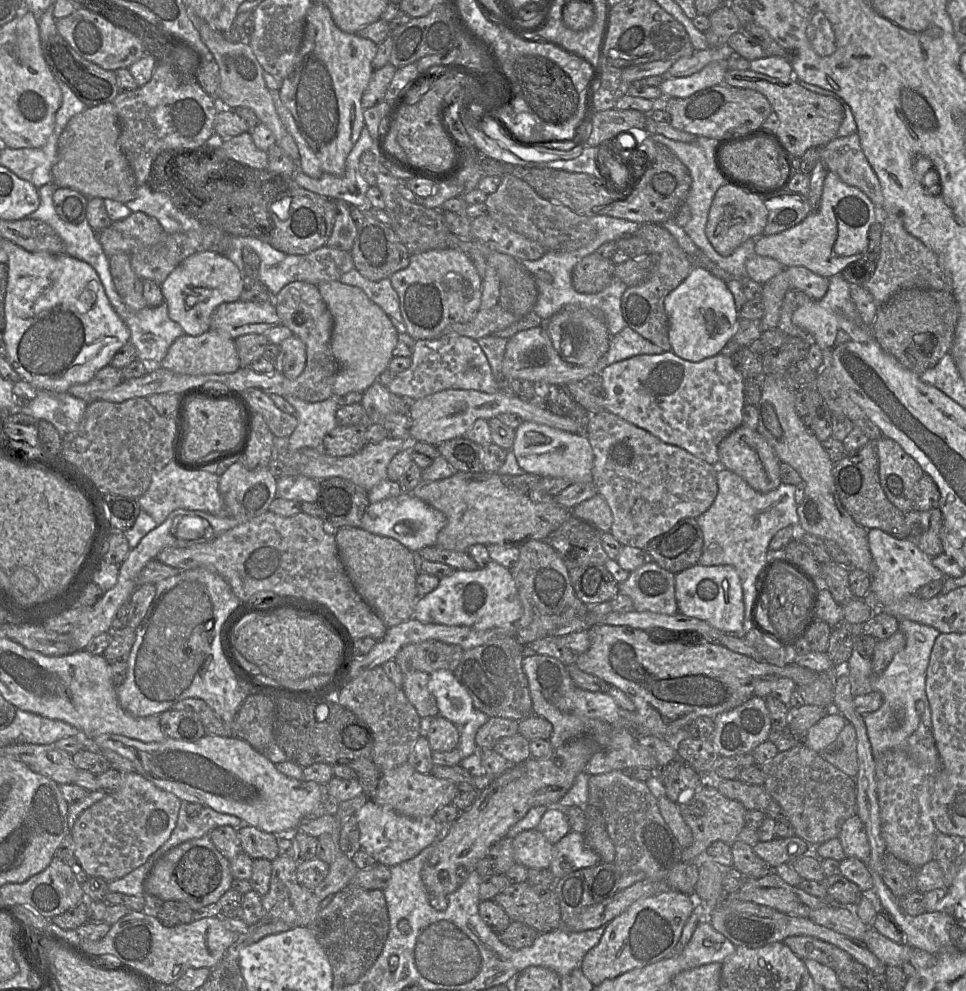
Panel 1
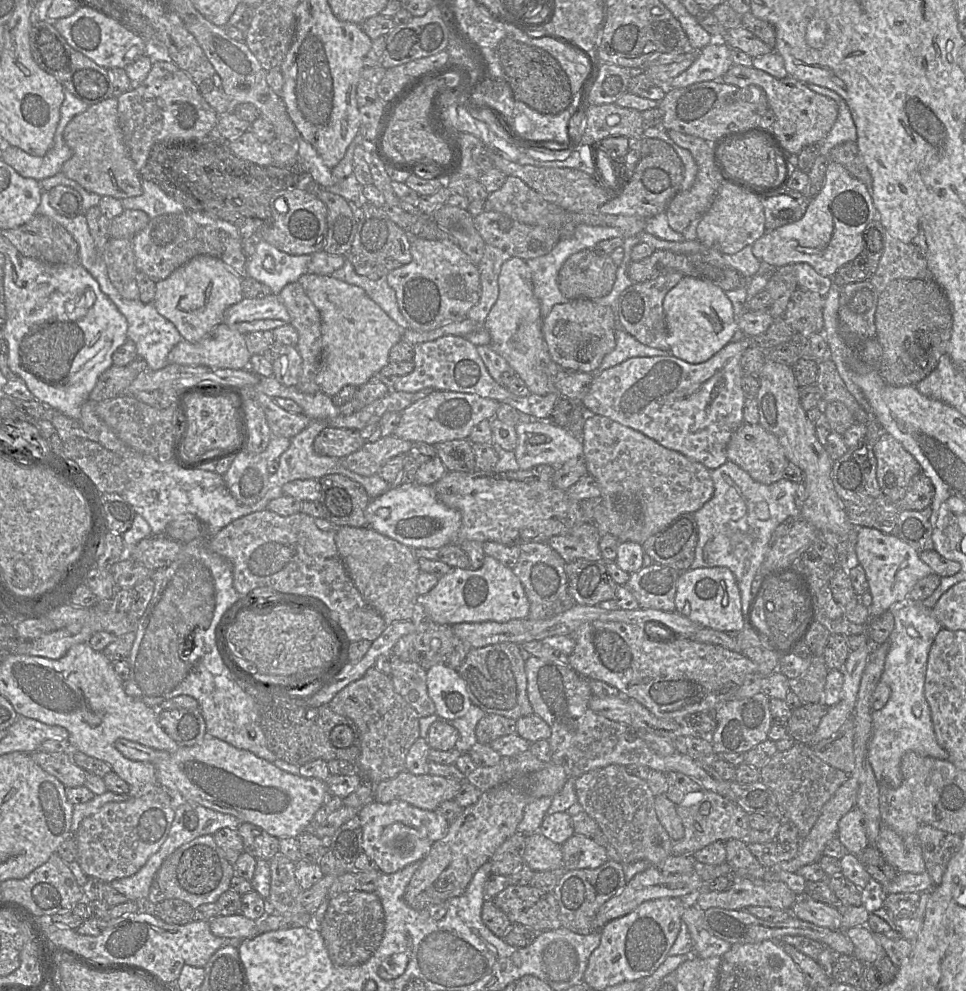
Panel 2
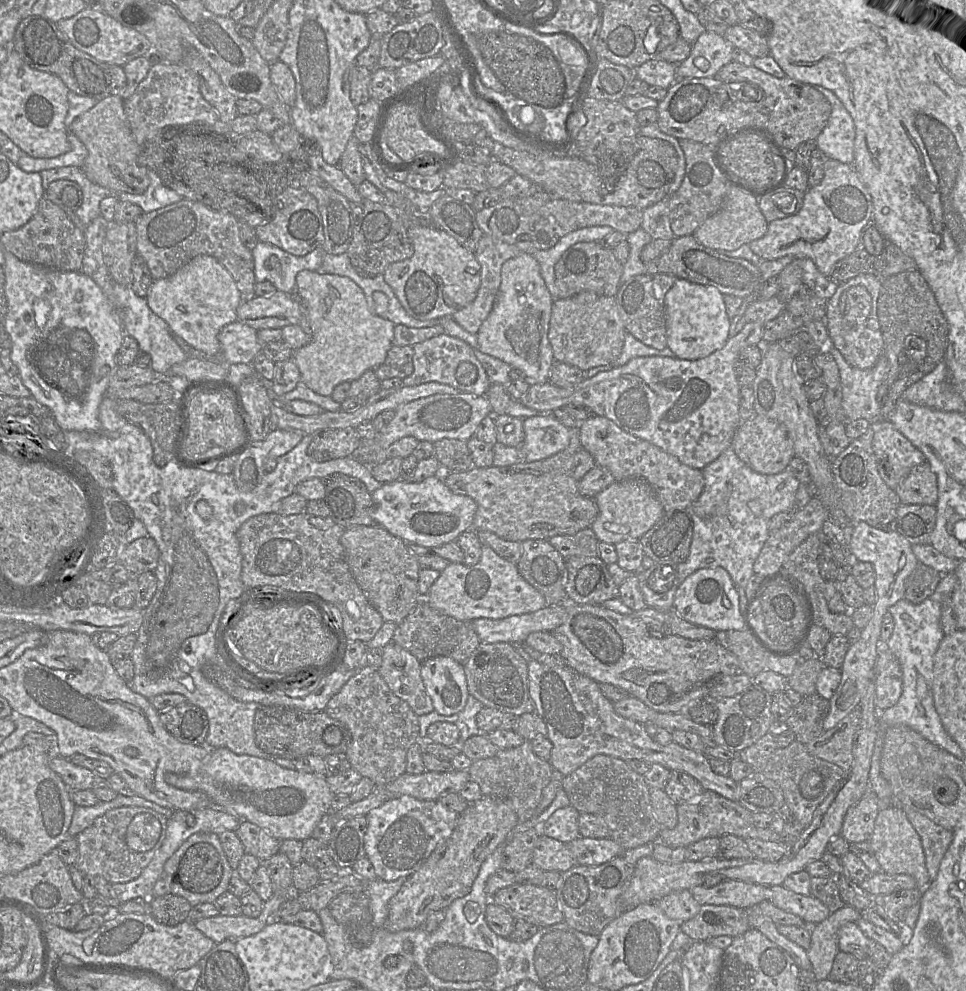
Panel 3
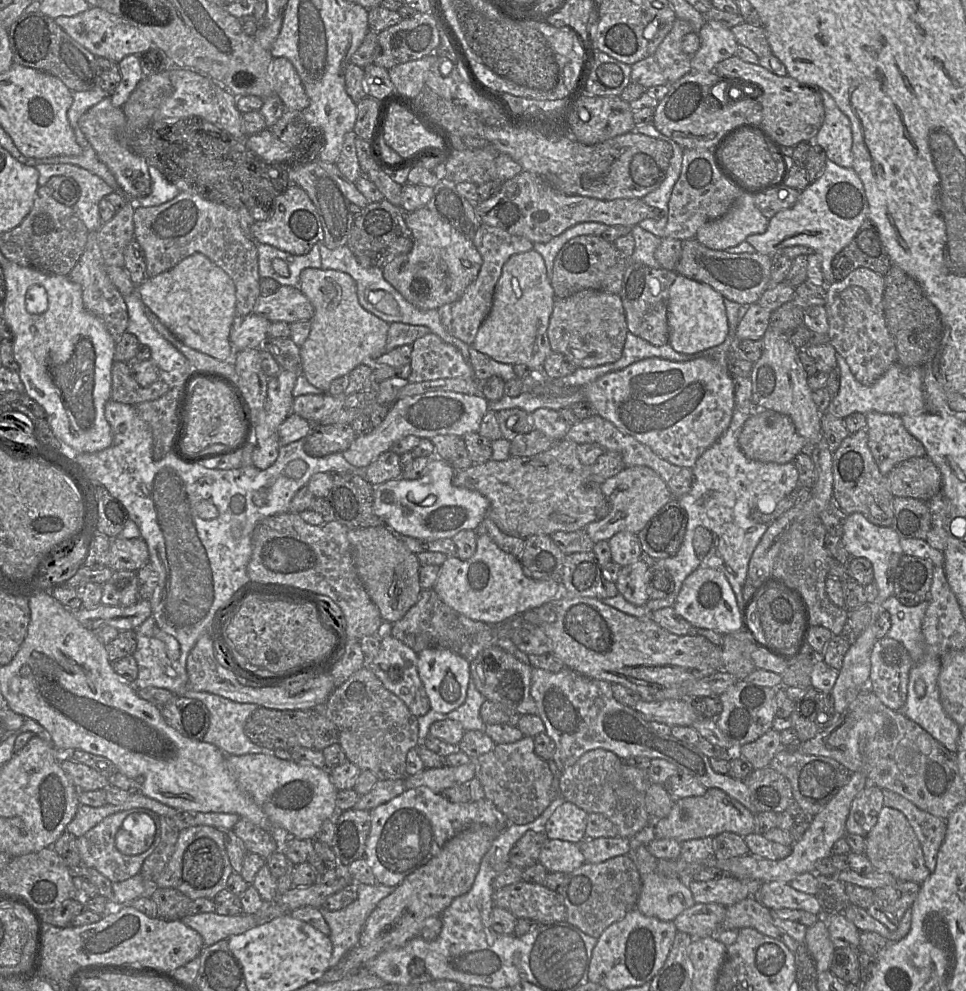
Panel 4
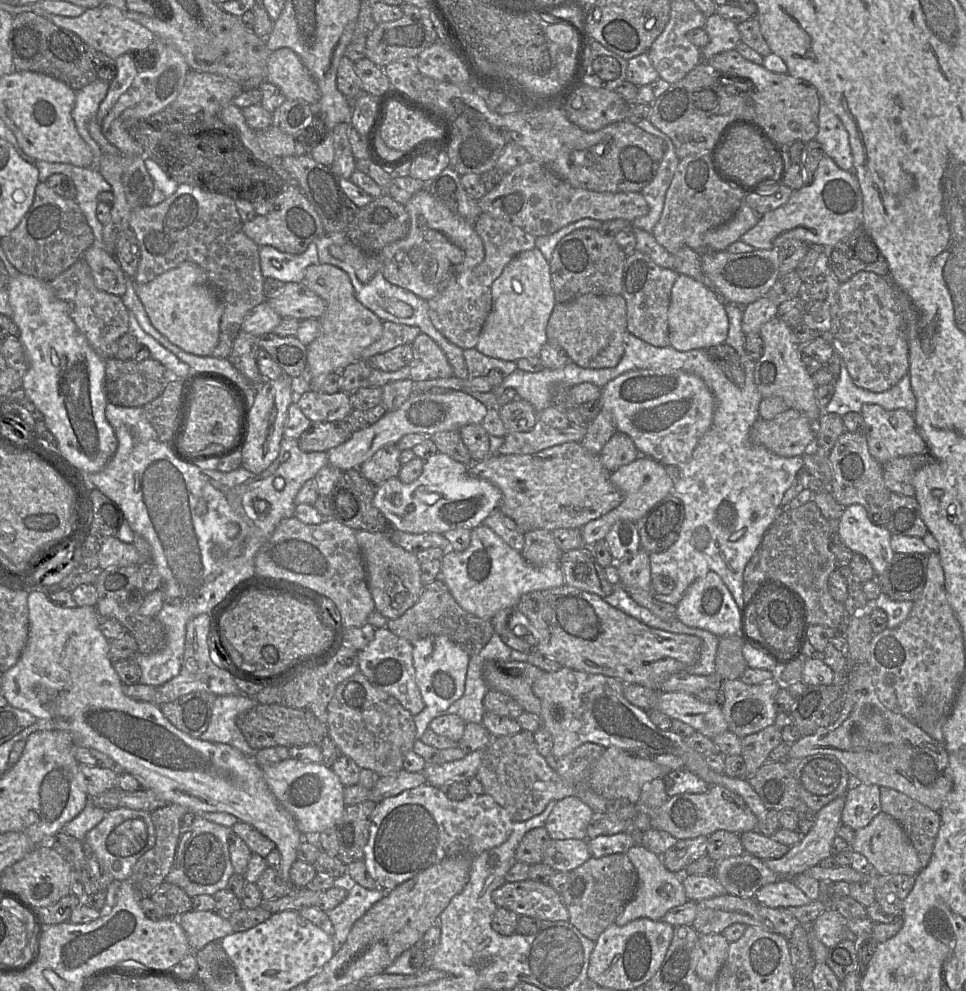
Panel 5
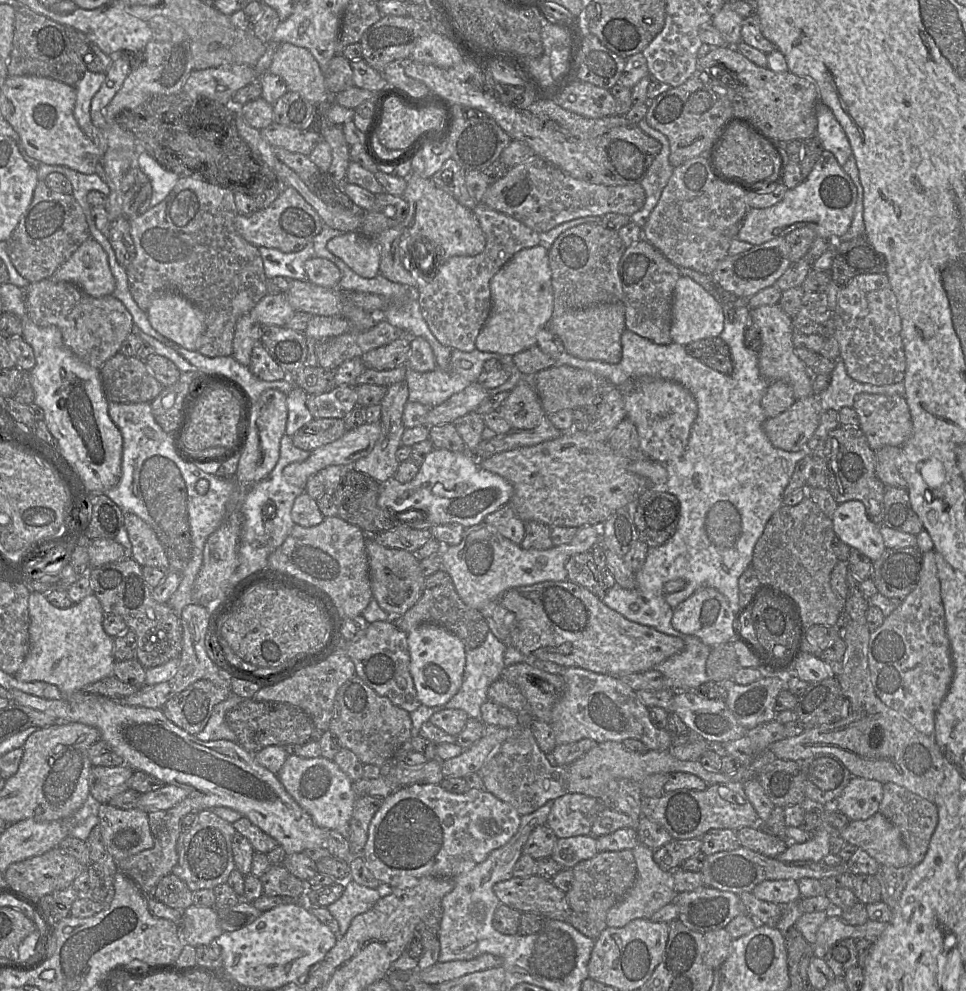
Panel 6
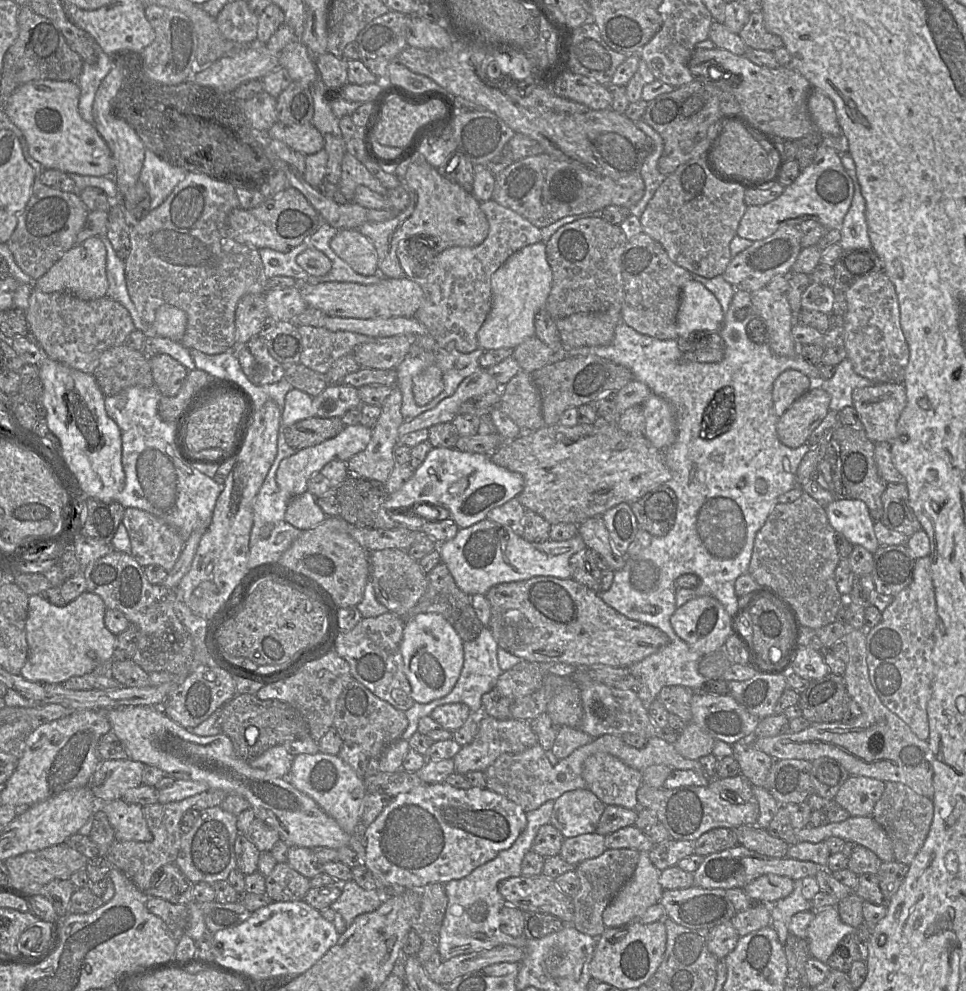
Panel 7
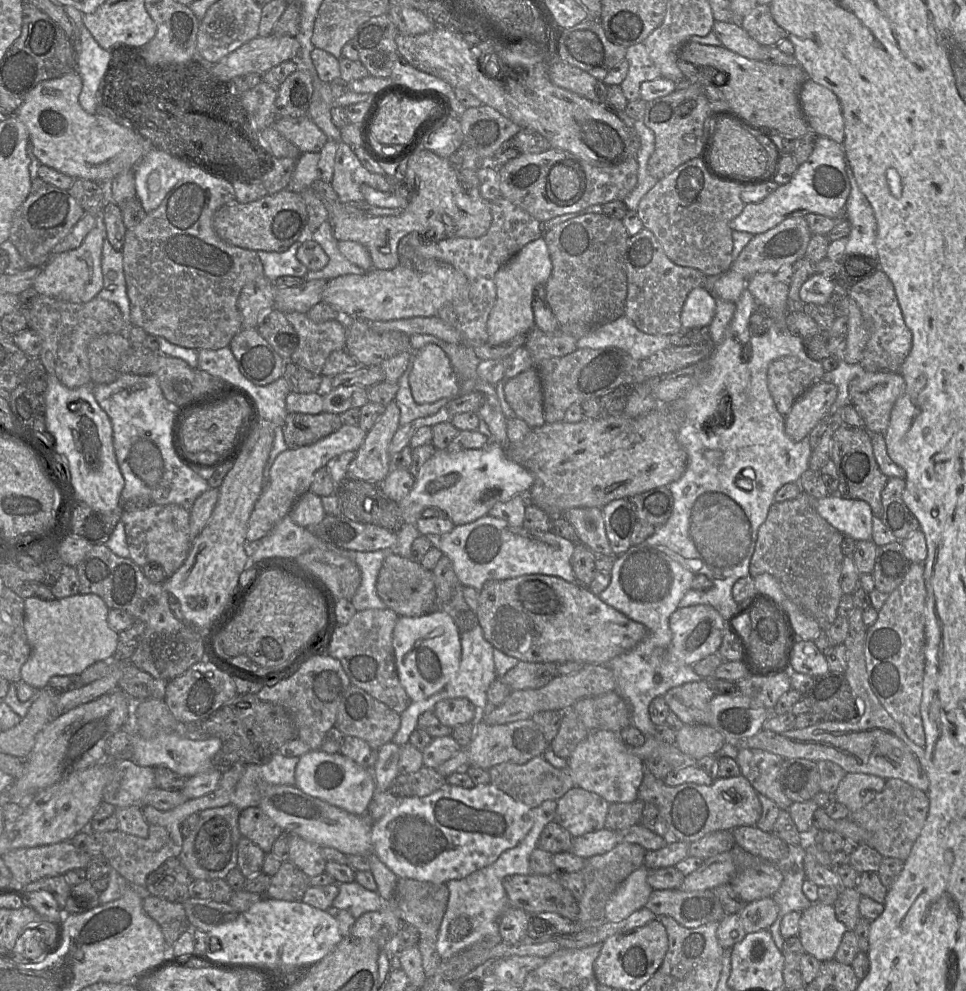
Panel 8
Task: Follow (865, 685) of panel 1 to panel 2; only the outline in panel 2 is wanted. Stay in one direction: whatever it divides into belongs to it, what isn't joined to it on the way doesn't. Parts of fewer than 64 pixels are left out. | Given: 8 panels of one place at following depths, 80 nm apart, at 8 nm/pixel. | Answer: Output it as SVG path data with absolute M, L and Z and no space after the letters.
M907 599L890 609L894 615L895 626L889 637L889 652L880 681L885 682L891 690L886 705L872 712L872 735L867 749L867 761L870 763L879 787L896 789L903 783L901 772L902 757L908 752L936 759L948 759L948 753L937 742L931 711L924 694L928 657L937 634L942 625L932 615L932 609L923 605L923 601Z

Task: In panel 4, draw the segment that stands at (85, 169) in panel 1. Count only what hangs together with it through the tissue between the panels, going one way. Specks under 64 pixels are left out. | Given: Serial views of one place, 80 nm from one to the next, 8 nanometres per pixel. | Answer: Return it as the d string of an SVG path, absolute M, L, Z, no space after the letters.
M110 96L90 108L79 119L78 125L85 138L94 149L98 159L104 163L114 176L119 190L131 199L141 199L151 192L151 178L147 161L136 155L124 143L127 133L127 120L122 108L112 105Z

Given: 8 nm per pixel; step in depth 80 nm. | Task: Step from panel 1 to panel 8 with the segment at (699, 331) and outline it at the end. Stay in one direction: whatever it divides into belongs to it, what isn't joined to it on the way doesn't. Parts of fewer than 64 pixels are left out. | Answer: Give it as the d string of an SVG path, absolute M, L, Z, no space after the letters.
M703 287L692 289L681 310L681 326L683 328L707 328L716 311L713 296Z

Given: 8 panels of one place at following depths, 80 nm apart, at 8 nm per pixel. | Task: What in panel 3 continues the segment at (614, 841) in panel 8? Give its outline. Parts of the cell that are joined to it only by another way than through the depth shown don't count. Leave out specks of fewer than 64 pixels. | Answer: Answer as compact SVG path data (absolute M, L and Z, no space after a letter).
M540 835L535 844L532 864L543 871L560 873L564 873L577 865L568 844L545 835Z

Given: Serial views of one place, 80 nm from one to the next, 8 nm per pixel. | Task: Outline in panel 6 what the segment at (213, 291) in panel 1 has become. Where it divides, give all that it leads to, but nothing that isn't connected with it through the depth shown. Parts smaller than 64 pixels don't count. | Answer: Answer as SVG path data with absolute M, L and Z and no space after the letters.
M165 293L152 301L146 312L152 328L163 337L189 351L197 351L196 342L204 332L205 317L199 308L176 293Z

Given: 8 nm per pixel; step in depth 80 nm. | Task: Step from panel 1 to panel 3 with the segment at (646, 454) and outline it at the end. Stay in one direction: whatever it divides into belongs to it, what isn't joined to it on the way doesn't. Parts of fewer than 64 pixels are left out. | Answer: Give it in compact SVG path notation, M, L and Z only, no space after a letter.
M592 415L579 423L581 448L593 456L595 465L609 470L615 481L628 478L645 479L656 491L665 512L686 510L703 492L705 482L702 470L683 464L675 456L627 433L605 417Z

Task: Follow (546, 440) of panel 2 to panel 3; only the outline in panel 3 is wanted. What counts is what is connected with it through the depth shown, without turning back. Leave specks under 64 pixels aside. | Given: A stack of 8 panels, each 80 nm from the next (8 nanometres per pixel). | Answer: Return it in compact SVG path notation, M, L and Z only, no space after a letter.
M552 413L523 419L524 441L519 446L521 462L535 462L553 456L570 443L570 429Z

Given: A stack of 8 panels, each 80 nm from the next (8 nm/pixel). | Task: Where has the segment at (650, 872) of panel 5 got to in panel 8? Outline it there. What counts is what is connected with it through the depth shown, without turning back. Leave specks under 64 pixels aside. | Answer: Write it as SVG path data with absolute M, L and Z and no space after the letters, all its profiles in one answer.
M644 865L632 872L614 891L605 907L606 920L619 922L646 906L653 888L647 881L649 869Z

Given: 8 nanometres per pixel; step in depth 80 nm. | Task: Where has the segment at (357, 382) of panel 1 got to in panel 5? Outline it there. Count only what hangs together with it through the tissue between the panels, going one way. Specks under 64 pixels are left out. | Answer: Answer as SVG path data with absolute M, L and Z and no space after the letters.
M320 263L308 266L303 283L326 304L325 312L318 319L319 334L306 346L306 375L310 378L341 372L349 364L361 360L361 351L380 339L383 321L358 301L348 274L336 266Z

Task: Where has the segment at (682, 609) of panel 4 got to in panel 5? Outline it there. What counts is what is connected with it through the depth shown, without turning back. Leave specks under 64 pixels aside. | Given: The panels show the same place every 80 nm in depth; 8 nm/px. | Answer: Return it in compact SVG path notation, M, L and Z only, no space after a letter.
M715 572L707 573L689 586L676 605L676 615L677 620L685 626L708 631L719 638L737 635L741 628L740 609L727 586Z

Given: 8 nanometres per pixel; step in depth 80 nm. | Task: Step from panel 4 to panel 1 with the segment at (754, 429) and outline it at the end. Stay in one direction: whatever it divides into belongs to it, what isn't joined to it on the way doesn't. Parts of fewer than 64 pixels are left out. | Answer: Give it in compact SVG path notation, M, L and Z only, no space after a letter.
M743 425L736 428L721 441L718 455L718 467L736 473L758 492L768 493L782 483L780 477L781 461L767 440L757 430L751 430Z

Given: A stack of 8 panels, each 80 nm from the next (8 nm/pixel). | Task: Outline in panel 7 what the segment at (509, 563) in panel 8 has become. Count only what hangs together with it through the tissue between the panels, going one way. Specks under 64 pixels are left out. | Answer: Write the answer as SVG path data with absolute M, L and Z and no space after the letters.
M484 519L468 528L461 528L456 536L438 543L437 549L449 569L456 585L467 595L485 595L488 590L501 583L524 581L536 576L570 579L570 558L586 548L582 537L577 534L565 541L529 542L489 519Z

